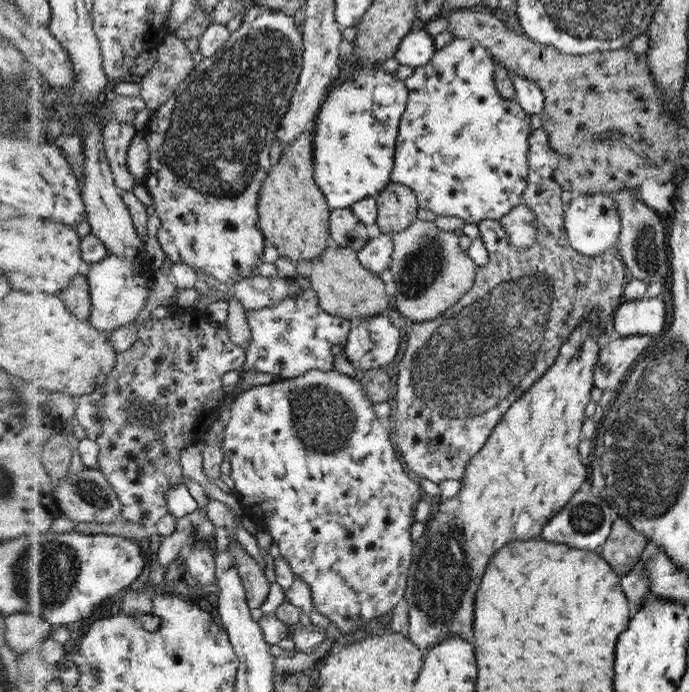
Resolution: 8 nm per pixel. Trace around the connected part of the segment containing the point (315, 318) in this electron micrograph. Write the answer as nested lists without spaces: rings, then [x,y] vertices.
[[[297,286],[296,293],[294,293],[292,297],[286,297],[286,299],[282,299],[282,301],[280,301],[277,306],[269,306],[268,308],[262,308],[260,310],[249,310],[248,320],[250,321],[250,324],[253,328],[253,343],[252,346],[248,348],[247,361],[243,368],[240,370],[240,381],[238,381],[238,383],[241,383],[247,377],[247,374],[250,371],[265,372],[268,374],[275,374],[276,376],[280,374],[282,379],[287,379],[304,375],[308,371],[312,371],[314,369],[325,370],[326,372],[335,370],[332,366],[332,364],[334,364],[334,354],[332,354],[332,346],[334,346],[334,344],[340,344],[340,346],[343,347],[346,344],[348,333],[351,331],[353,324],[356,322],[356,320],[346,319],[345,317],[336,316],[334,314],[326,312],[325,309],[323,309],[320,305],[320,300],[318,300],[317,293],[314,292],[311,287],[301,288],[301,286]]]

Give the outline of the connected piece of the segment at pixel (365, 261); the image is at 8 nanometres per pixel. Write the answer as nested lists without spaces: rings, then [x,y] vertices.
[[[373,232],[372,237],[362,247],[362,250],[357,252],[358,260],[370,272],[380,275],[384,270],[390,269],[391,256],[393,253],[393,240],[391,235],[385,232]]]

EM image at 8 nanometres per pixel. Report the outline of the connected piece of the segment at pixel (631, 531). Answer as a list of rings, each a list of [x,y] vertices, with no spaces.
[[[618,518],[613,526],[613,534],[606,540],[599,555],[605,558],[614,570],[622,576],[628,575],[649,542],[649,537],[637,532],[624,518]]]

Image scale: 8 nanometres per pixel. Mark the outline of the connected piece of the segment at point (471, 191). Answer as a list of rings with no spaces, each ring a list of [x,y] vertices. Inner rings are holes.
[[[453,38],[449,44],[437,50],[430,62],[425,64],[425,67],[416,68],[412,76],[408,76],[404,82],[409,90],[409,98],[401,118],[400,132],[397,136],[396,164],[393,167],[391,182],[409,186],[417,196],[419,208],[426,208],[426,210],[434,212],[437,216],[456,216],[456,218],[462,218],[465,223],[478,224],[486,219],[499,221],[504,215],[508,215],[514,207],[522,202],[524,189],[527,185],[529,176],[528,138],[530,138],[533,127],[531,126],[530,116],[524,112],[518,102],[512,102],[512,99],[504,100],[498,94],[498,90],[494,86],[494,60],[488,56],[485,46],[480,45],[474,39]]]

